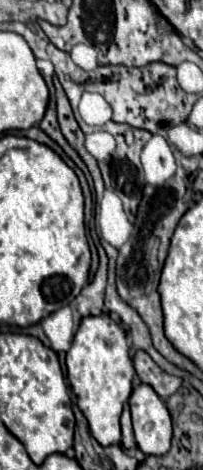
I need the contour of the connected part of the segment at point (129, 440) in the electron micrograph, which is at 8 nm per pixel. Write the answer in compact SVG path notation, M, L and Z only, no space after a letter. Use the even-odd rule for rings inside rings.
M128 404L124 406L120 419L120 424L121 424L121 432L122 432L122 438L121 438L122 447L125 449L130 449L135 447L136 442L135 442L135 436L132 427L132 417Z

